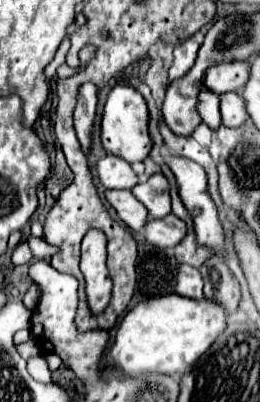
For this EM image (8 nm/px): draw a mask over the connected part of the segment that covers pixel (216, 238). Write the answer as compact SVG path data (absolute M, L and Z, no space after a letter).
M166 157L166 163L170 165L172 173L176 175L176 181L180 187L180 197L182 197L184 205L194 215L198 243L212 247L214 253L222 253L224 231L218 221L218 211L206 193L204 169L200 169L200 165L192 163L192 161L184 161L178 157Z

